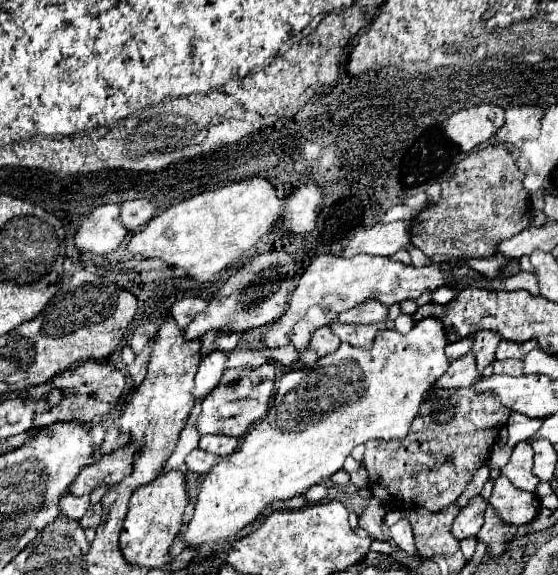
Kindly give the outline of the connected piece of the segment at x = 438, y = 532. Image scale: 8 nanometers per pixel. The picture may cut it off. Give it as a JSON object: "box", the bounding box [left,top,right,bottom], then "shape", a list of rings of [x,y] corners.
{"box":[409,505,459,559],"shape":[[[449,505],[439,513],[431,513],[427,509],[413,509],[409,513],[419,559],[449,557],[459,549],[459,541],[455,541],[449,533],[449,527],[457,513],[457,505]]]}

